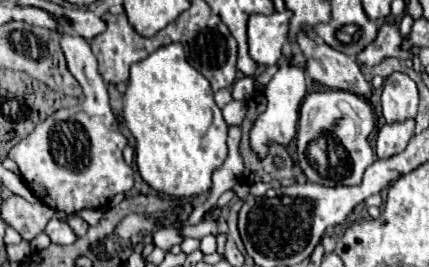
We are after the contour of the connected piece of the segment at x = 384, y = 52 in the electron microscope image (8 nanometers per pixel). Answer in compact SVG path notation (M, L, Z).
M384 22L380 26L380 32L378 32L378 38L368 46L364 48L358 58L366 64L366 66L376 66L380 64L384 58L408 58L408 52L404 52L400 48L400 28L396 24L390 24L390 22Z

